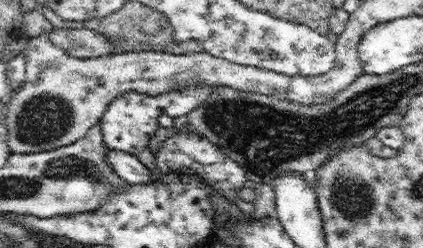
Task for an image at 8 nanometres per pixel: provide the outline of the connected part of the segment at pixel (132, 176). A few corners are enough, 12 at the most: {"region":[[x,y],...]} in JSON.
{"region":[[107,150],[112,170],[129,185],[147,185],[152,173],[133,154]]}

